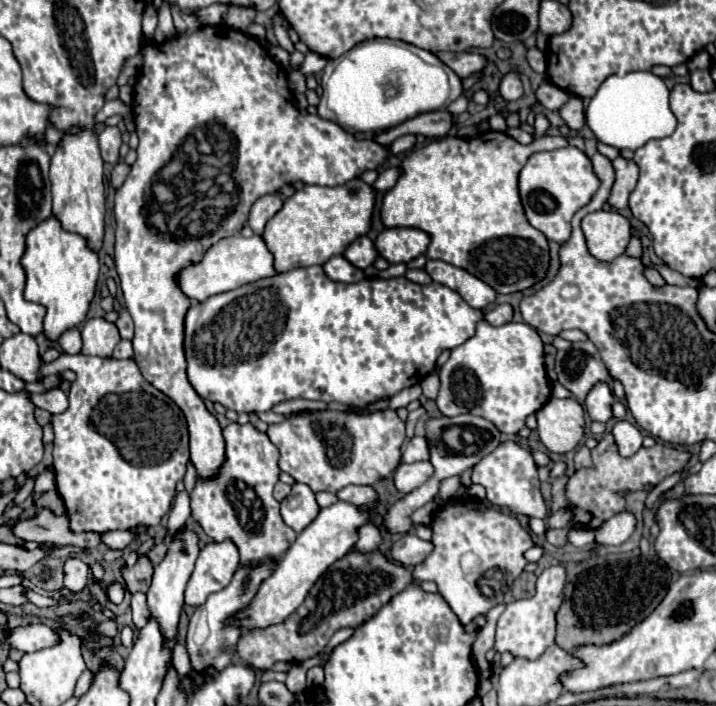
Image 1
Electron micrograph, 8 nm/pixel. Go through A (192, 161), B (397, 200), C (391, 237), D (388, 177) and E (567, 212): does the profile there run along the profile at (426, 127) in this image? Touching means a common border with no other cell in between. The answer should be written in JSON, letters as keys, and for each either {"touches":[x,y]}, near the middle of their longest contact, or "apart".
{"A":{"touches":[378,143]},"B":{"touches":[440,137]},"C":"apart","D":"apart","E":"apart"}

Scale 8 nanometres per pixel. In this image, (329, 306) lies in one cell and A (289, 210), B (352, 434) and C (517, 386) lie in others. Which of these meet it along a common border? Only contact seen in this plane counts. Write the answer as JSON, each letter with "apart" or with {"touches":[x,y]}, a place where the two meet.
{"A":{"touches":[299,267]},"B":{"touches":[403,389]},"C":{"touches":[468,339]}}

